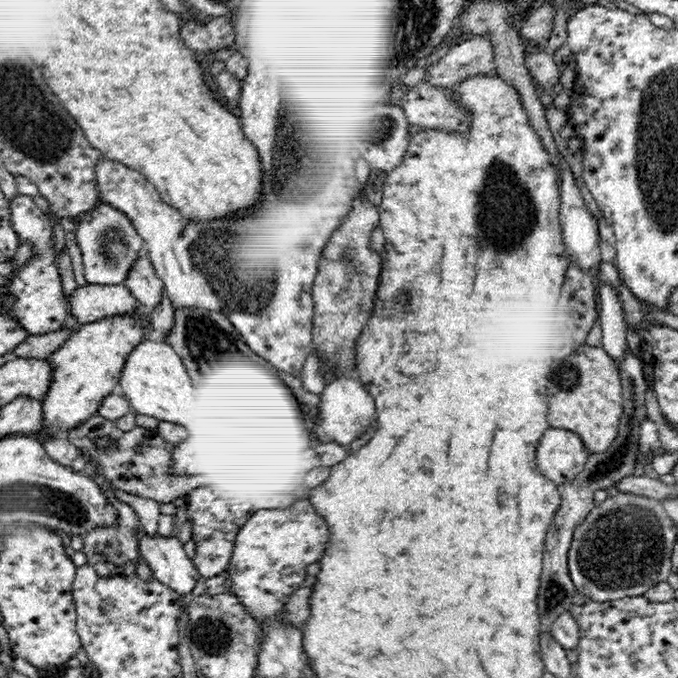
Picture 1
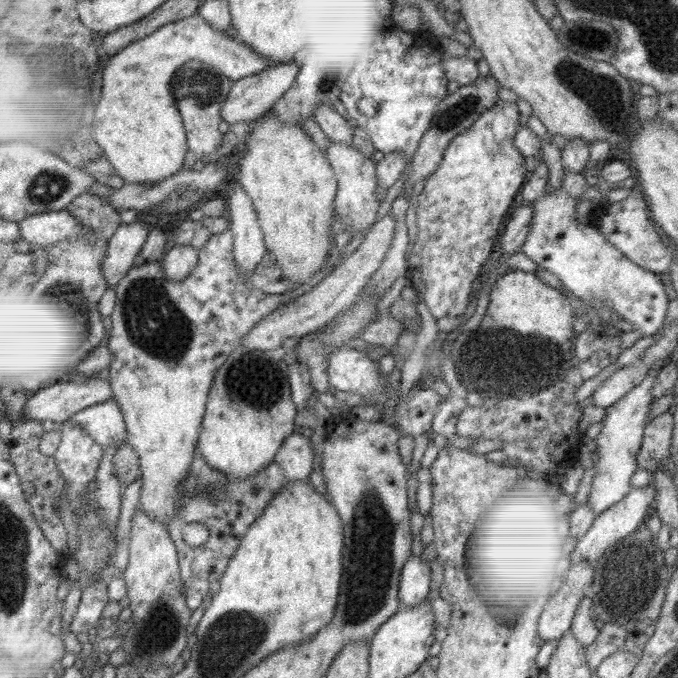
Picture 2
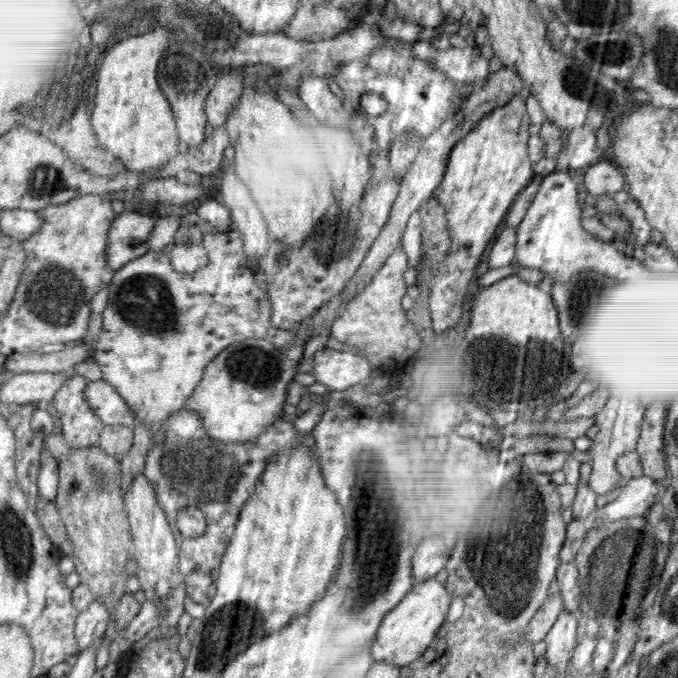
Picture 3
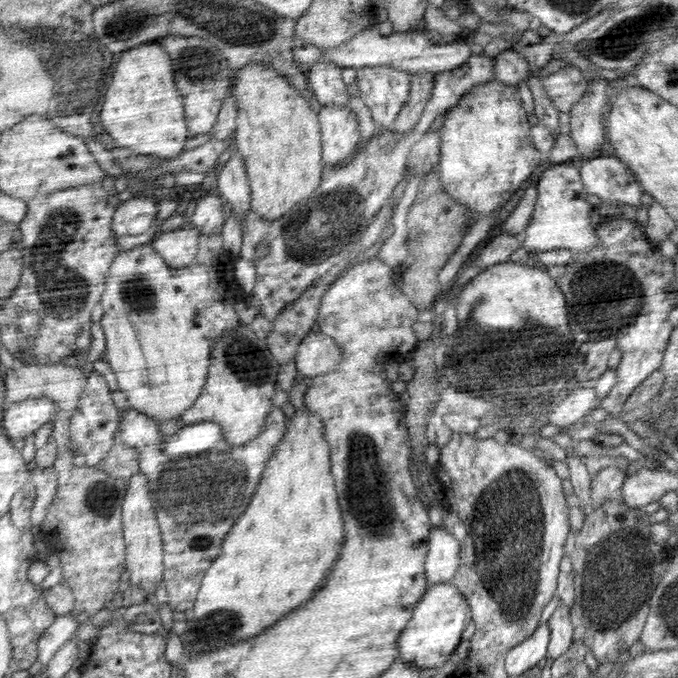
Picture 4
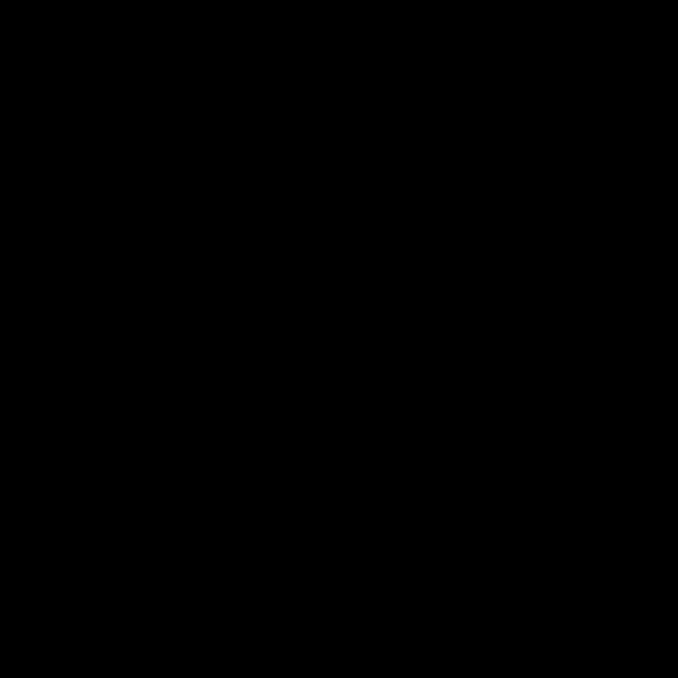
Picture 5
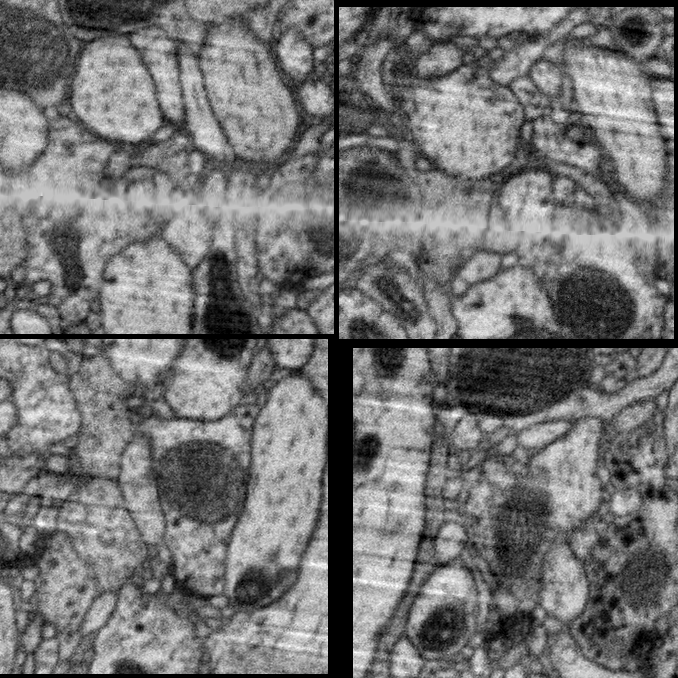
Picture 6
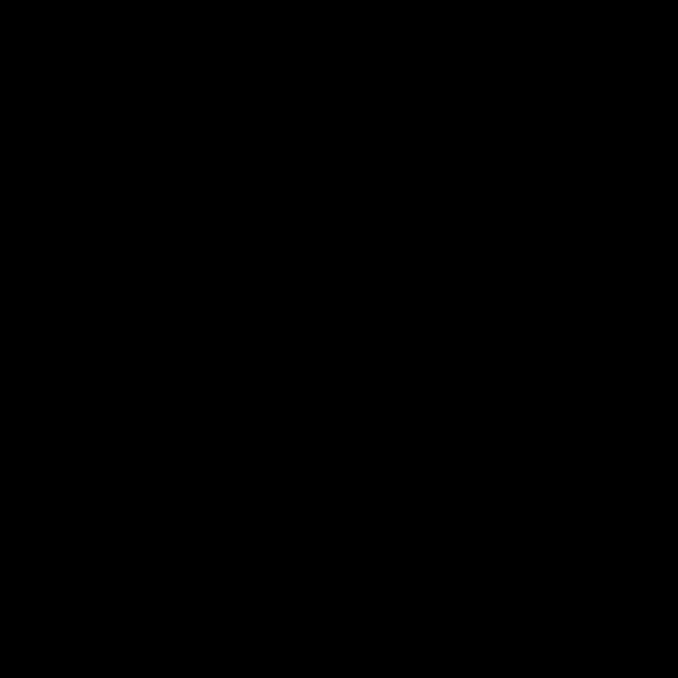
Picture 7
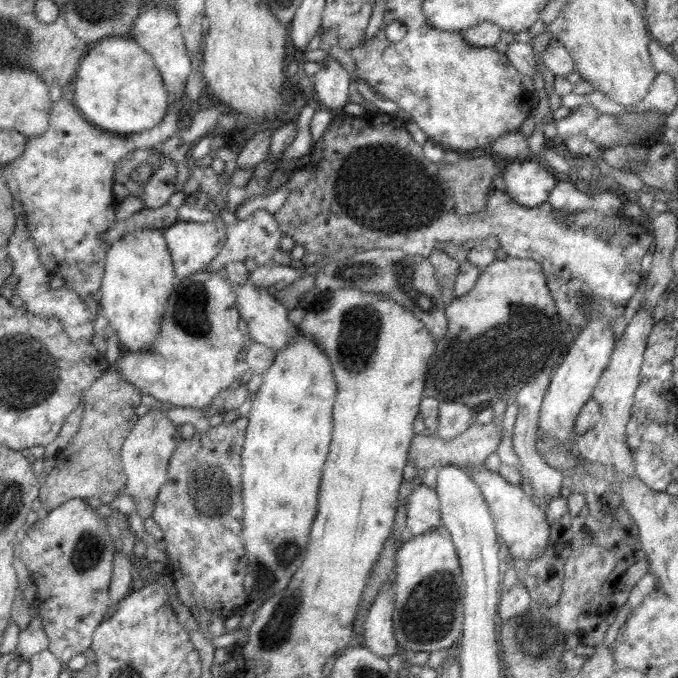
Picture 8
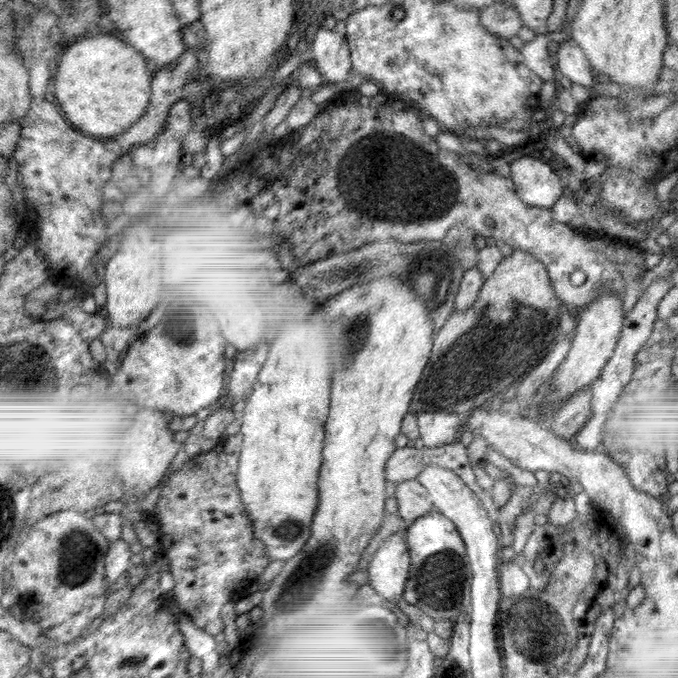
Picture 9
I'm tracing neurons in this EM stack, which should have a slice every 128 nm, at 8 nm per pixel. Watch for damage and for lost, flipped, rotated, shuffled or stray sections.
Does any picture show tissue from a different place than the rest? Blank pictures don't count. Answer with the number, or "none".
1

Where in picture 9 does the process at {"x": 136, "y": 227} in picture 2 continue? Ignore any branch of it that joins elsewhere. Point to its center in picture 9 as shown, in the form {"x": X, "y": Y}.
{"x": 163, "y": 157}

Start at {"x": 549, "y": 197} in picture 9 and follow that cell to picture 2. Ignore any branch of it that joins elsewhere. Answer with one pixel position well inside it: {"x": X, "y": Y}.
{"x": 586, "y": 264}

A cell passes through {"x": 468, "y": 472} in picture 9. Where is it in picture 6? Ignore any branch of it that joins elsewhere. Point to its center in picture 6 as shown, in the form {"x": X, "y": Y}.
{"x": 537, "y": 437}

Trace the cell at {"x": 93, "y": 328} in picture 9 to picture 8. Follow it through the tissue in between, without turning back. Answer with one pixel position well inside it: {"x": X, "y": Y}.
{"x": 33, "y": 287}

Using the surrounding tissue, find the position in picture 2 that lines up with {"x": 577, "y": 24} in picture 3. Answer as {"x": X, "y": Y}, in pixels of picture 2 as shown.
{"x": 570, "y": 15}

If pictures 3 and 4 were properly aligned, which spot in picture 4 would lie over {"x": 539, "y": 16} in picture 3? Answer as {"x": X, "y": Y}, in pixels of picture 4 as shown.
{"x": 527, "y": 10}

